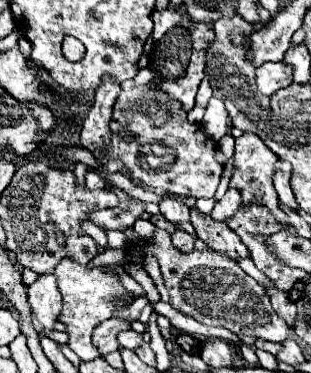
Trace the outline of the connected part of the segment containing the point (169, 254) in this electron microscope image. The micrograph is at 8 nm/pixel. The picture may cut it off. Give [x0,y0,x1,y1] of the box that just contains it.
[130,228,290,342]

